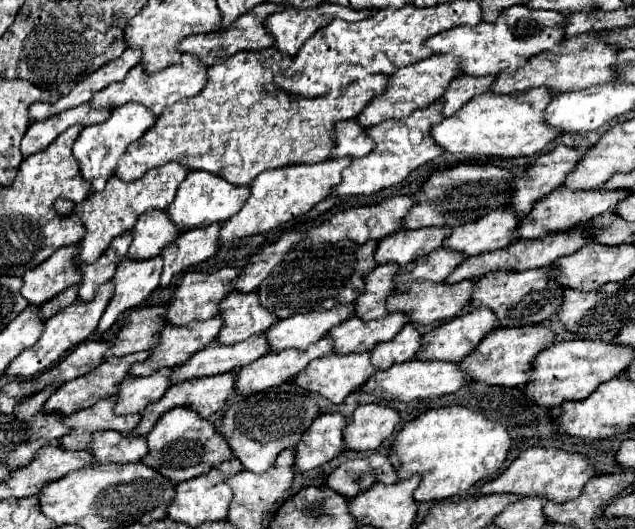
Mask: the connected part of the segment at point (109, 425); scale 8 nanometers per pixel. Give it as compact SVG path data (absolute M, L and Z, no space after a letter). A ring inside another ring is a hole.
M110 396L106 400L98 400L98 404L86 408L86 410L92 410L92 430L130 432L140 420L140 414L116 416L114 414L114 396Z

